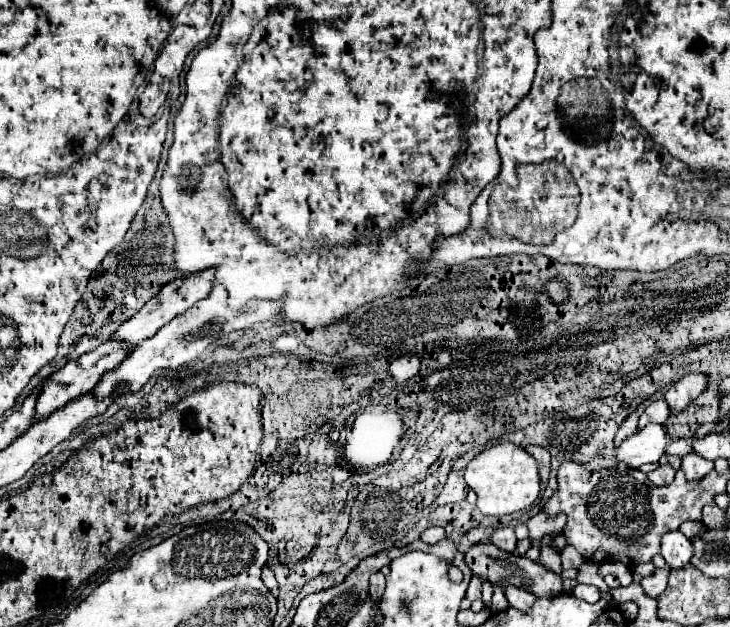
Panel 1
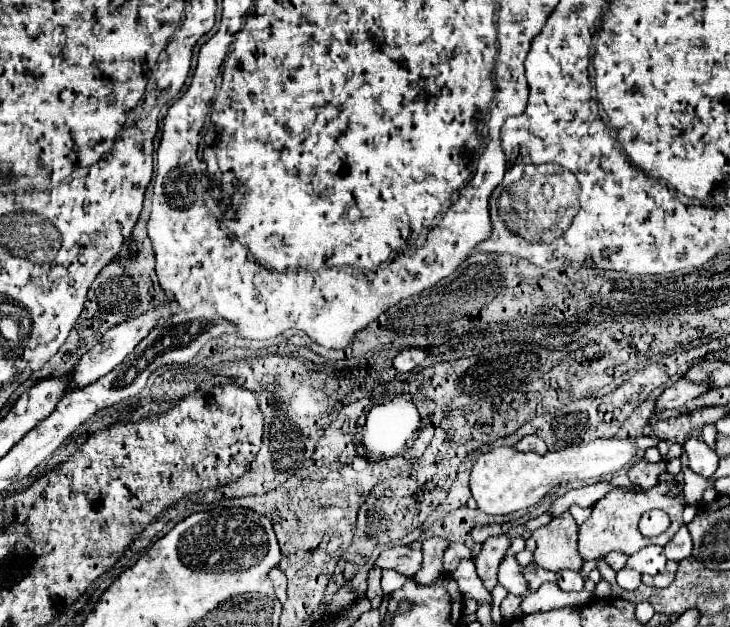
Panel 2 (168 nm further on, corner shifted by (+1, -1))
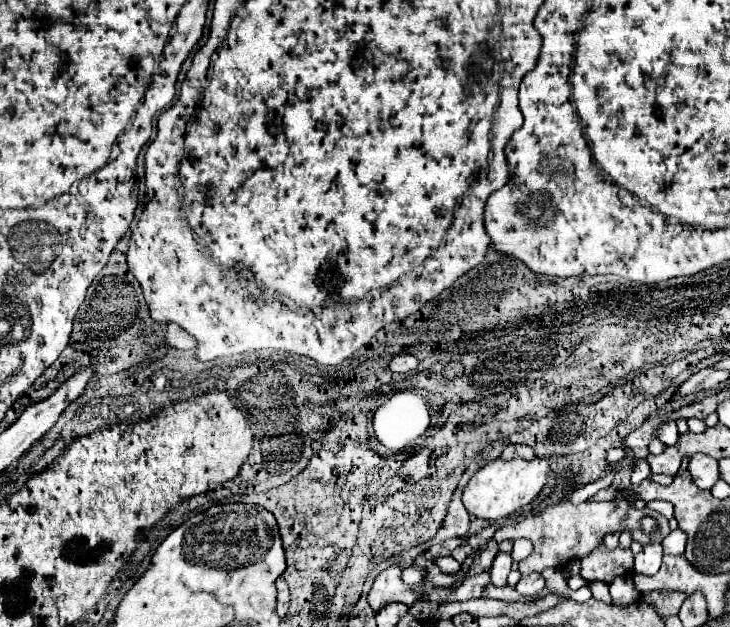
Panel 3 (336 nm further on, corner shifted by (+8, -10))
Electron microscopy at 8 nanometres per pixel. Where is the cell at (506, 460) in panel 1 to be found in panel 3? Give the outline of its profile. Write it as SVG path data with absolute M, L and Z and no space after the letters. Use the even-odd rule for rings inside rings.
M497 458L489 464L485 464L483 468L479 468L471 476L467 486L463 488L463 506L475 518L485 518L485 520L505 518L505 516L513 514L515 510L523 508L525 504L529 504L539 494L539 490L547 482L547 472L551 466L553 466L553 462L547 458L533 458L529 462L523 458L515 458L509 462Z

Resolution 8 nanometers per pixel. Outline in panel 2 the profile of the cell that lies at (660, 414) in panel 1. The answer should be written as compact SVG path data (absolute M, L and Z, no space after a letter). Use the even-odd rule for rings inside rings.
M680 379L676 385L664 389L664 393L658 397L656 413L666 411L666 409L680 409L704 391L708 391L706 385L696 385L696 383L688 383L686 379Z

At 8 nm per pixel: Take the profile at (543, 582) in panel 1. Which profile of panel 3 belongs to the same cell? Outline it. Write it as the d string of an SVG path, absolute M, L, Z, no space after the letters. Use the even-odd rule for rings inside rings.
M529 574L529 576L523 576L519 582L517 582L517 592L523 594L523 596L531 596L531 594L537 594L545 588L545 580L541 574Z

